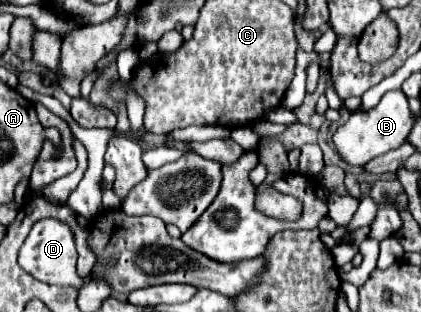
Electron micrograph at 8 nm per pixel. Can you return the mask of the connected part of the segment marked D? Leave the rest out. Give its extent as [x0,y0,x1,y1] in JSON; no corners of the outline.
[19,218,85,288]

